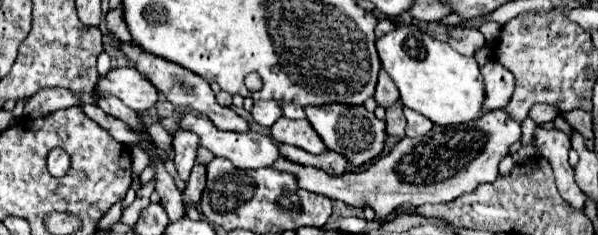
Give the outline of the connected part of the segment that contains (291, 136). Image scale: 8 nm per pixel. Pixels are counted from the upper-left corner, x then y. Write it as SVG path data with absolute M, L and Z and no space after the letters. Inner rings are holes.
M282 116L270 130L272 130L272 138L276 142L292 144L310 154L326 152L322 138L316 134L316 130L312 128L312 124L308 120L288 120Z

